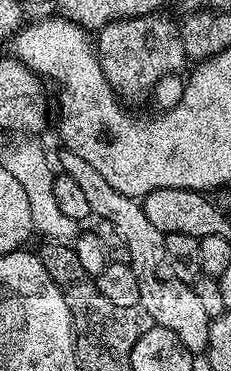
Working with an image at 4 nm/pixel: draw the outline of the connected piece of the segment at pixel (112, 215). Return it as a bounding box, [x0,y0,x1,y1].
[87,198,211,355]

